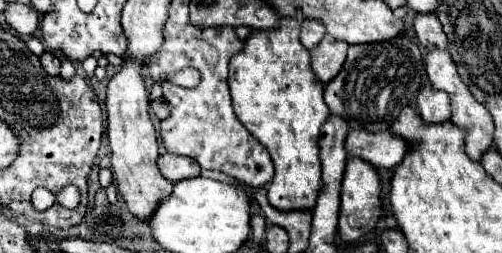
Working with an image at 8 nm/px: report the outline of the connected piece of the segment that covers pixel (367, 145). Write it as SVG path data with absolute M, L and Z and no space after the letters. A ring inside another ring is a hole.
M353 132L345 140L349 156L361 158L377 168L395 168L405 156L405 142L391 132Z

